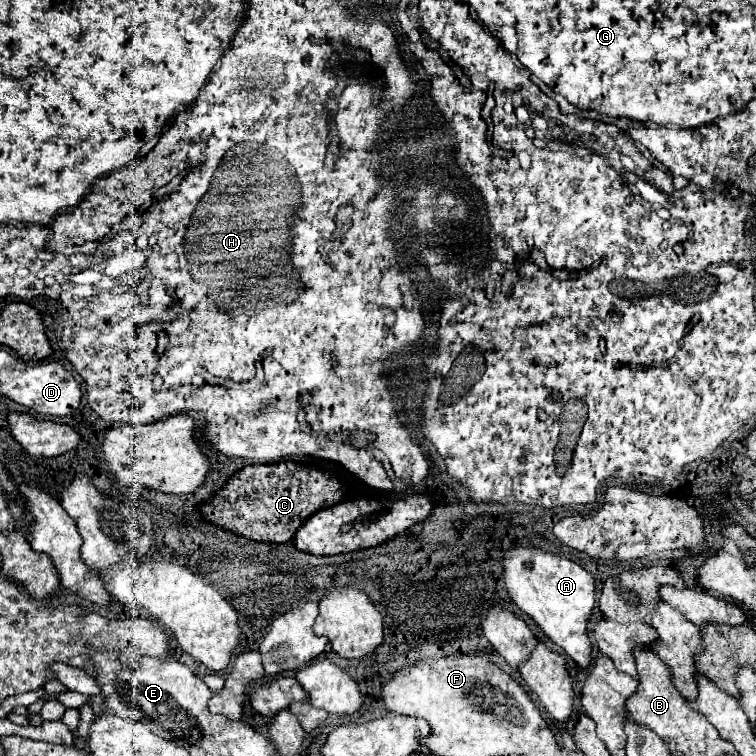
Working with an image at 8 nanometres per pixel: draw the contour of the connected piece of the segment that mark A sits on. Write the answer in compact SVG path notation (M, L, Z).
M510 546L504 550L502 574L512 602L524 614L528 614L544 630L544 634L556 646L560 646L580 668L588 668L592 660L592 644L588 638L586 622L596 600L592 574L560 554L522 546Z

